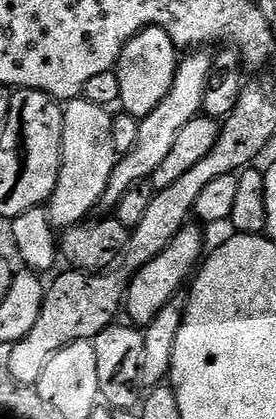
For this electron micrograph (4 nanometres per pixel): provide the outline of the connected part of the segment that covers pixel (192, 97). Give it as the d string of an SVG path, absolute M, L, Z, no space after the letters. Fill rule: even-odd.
M194 51L179 60L178 70L172 79L172 89L168 91L168 95L164 95L160 107L156 107L152 115L141 118L138 122L136 147L119 156L100 202L103 210L105 208L106 211L117 210L120 199L133 185L153 178L156 167L160 167L160 162L168 156L170 149L176 144L176 135L180 135L182 128L192 123L192 119L202 113L204 83L208 81L211 60L211 54L206 51Z

